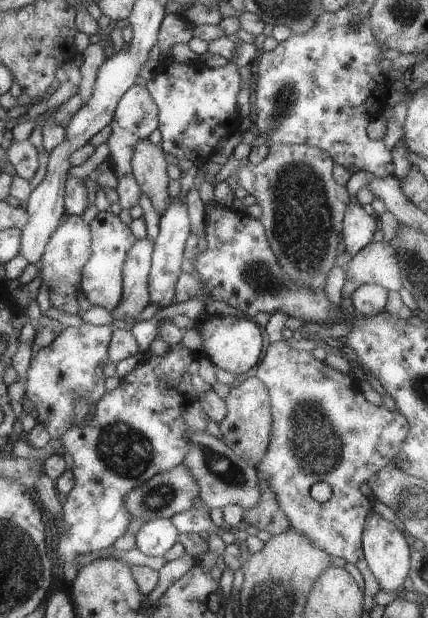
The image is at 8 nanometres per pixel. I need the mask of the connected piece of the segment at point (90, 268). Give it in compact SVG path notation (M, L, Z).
M111 211L98 212L89 225L91 229L90 258L82 268L81 290L94 306L100 306L111 311L120 305L123 296L124 260L126 252L134 246L136 238L130 226L124 224L120 216Z

